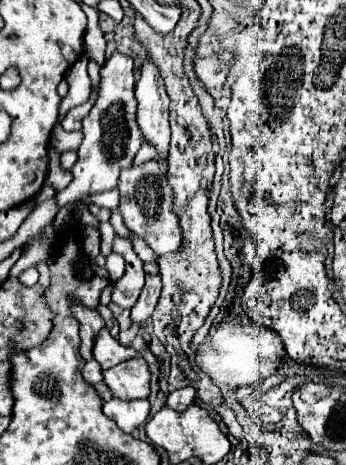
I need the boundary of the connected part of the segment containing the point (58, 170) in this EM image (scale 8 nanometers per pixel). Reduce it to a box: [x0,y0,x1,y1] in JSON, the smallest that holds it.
[45,150,72,191]

